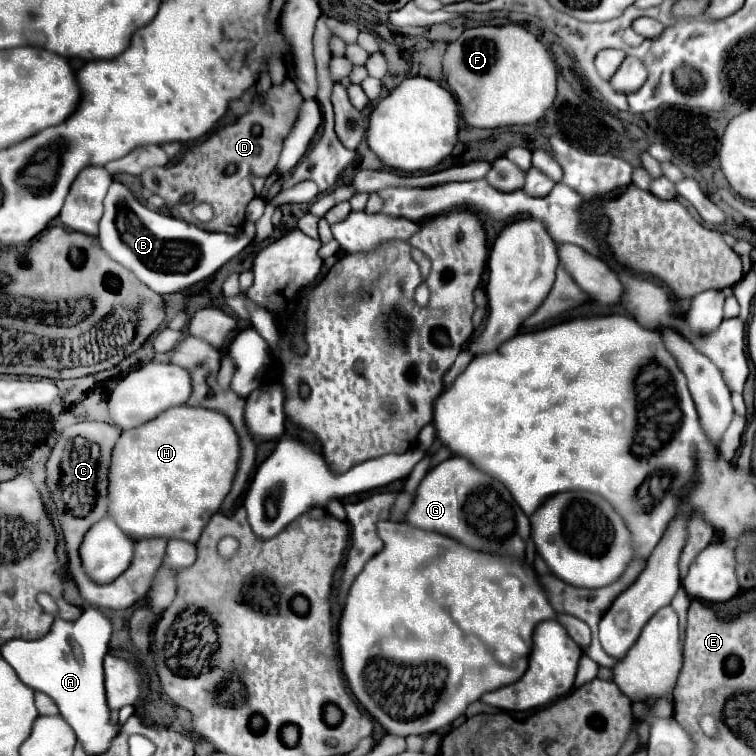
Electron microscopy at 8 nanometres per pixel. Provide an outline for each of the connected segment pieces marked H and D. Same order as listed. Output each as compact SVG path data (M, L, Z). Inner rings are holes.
M177 406L177 408L169 408L165 412L161 412L161 416L149 420L149 424L141 424L141 428L131 428L121 432L117 444L113 446L113 464L109 468L109 512L107 516L115 520L115 524L127 534L133 536L135 540L143 540L143 538L177 538L177 540L185 540L195 544L199 540L201 530L205 528L207 520L219 510L223 498L227 496L235 470L237 470L237 460L239 460L239 444L237 444L237 434L231 426L231 422L215 410L205 410L205 408L191 408L191 406Z
M285 78L279 86L271 86L267 94L261 96L261 102L259 100L253 102L249 110L243 116L239 116L235 124L217 128L207 140L191 146L175 164L165 168L145 170L141 174L143 186L153 194L161 196L171 216L175 218L193 222L205 230L217 230L217 232L225 230L227 234L239 234L245 220L245 208L255 198L251 180L253 176L267 178L275 170L283 138L285 134L289 134L301 102L303 96L299 94L297 86L293 84L293 80ZM245 168L247 168L247 178L245 178ZM201 202L207 202L211 206L217 206L219 202L219 212L215 208L215 216L211 222L203 224L191 214L191 210Z

